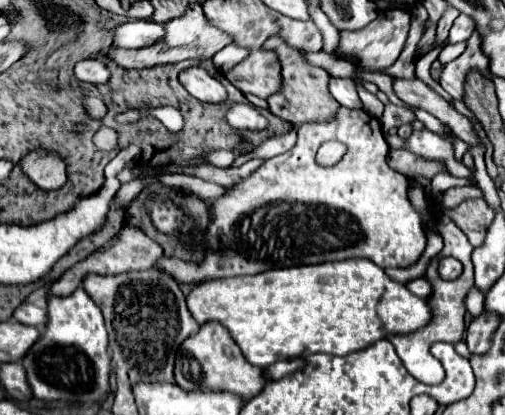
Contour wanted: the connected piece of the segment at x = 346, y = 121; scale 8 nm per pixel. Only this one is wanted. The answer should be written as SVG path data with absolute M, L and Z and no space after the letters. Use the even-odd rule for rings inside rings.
M339 108L337 118L329 124L303 124L297 130L297 144L289 152L265 160L247 180L233 186L213 204L213 222L207 230L207 242L213 252L207 252L201 264L163 256L157 266L173 274L179 282L187 284L347 258L369 258L381 268L407 268L417 262L425 250L427 224L431 222L431 228L437 230L437 210L429 212L427 222L423 220L423 214L417 212L409 202L409 178L389 168L387 152L389 146L383 138L379 120L369 116L365 110ZM327 140L339 140L349 148L343 160L331 168L319 166L315 162L317 148Z

